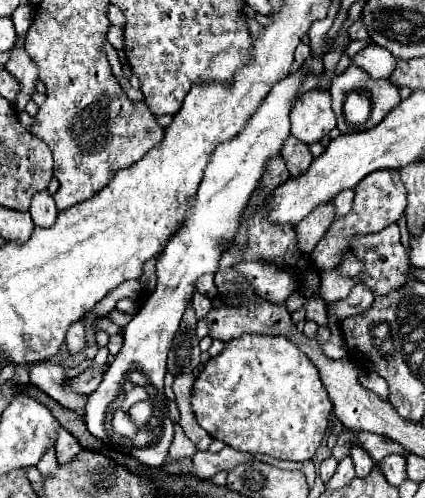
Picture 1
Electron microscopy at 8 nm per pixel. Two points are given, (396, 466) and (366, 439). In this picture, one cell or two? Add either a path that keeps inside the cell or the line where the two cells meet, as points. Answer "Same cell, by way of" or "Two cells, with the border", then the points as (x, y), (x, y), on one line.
Two cells, with the border (378, 464), (382, 460), (385, 460), (386, 456), (399, 454), (400, 456), (406, 457)

